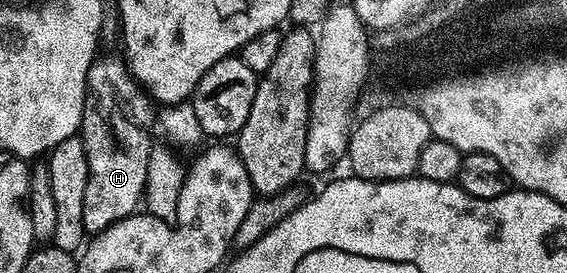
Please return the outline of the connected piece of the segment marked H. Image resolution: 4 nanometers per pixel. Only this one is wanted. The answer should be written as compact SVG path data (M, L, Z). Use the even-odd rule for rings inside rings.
M100 64L90 69L88 85L92 93L94 90L101 98L90 97L87 109L81 113L90 172L83 196L83 224L89 232L102 232L129 217L138 209L137 201L140 203L146 193L151 144L145 138L137 142L137 130L133 127L137 114L127 99L117 98L117 86L124 82L124 76L117 70L108 70Z

